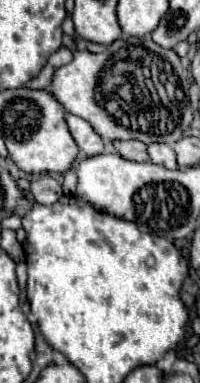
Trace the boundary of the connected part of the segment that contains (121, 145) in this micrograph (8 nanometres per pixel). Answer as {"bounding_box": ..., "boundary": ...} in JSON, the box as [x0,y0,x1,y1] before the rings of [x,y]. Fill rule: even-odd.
{"bounding_box":[114,140,148,162],"boundary":[[[128,140],[128,142],[114,142],[116,150],[120,152],[122,158],[126,160],[134,160],[134,162],[148,162],[148,146],[144,142],[138,142],[138,140]]]}

